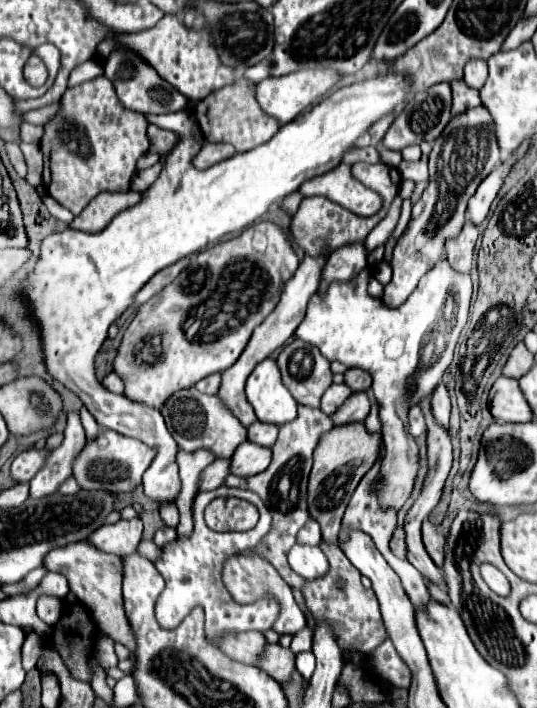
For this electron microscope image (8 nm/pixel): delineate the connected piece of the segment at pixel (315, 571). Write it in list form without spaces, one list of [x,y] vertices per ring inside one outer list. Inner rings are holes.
[[[294,545],[290,549],[290,567],[302,575],[304,579],[312,581],[328,573],[328,557],[318,545]]]

